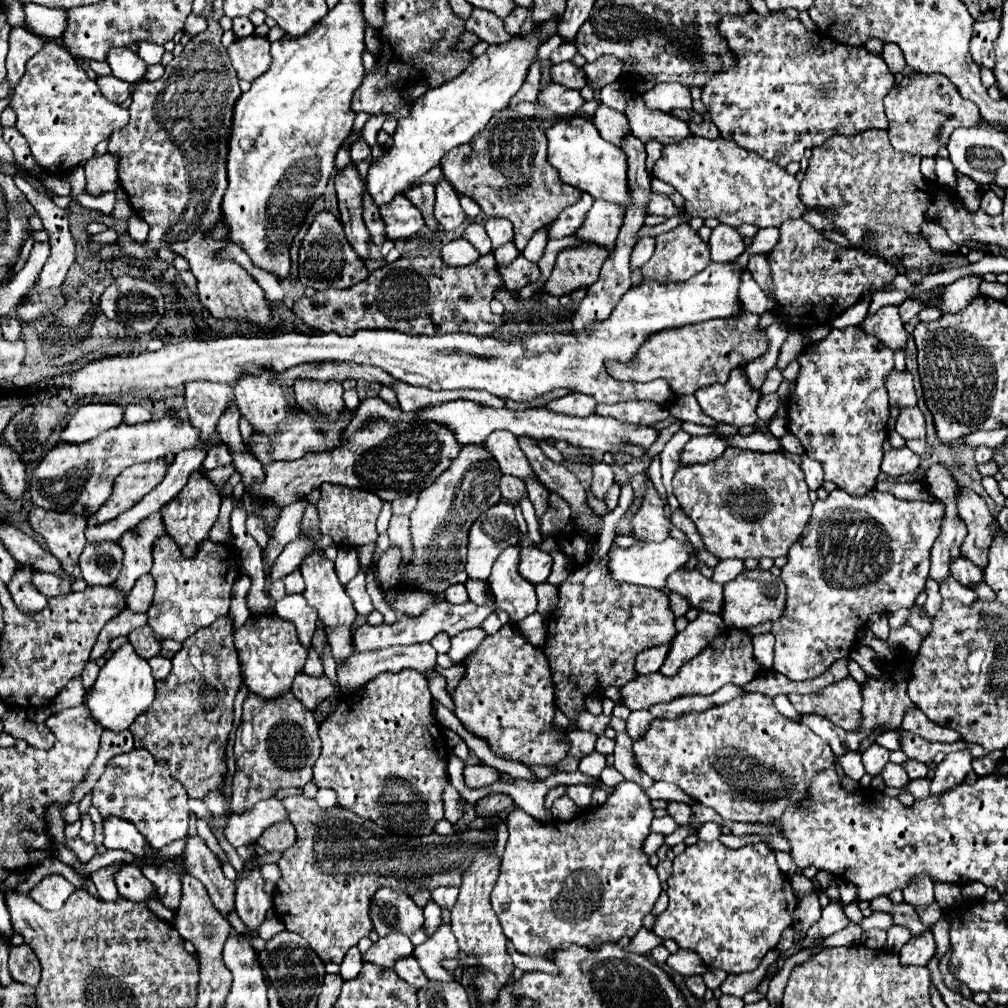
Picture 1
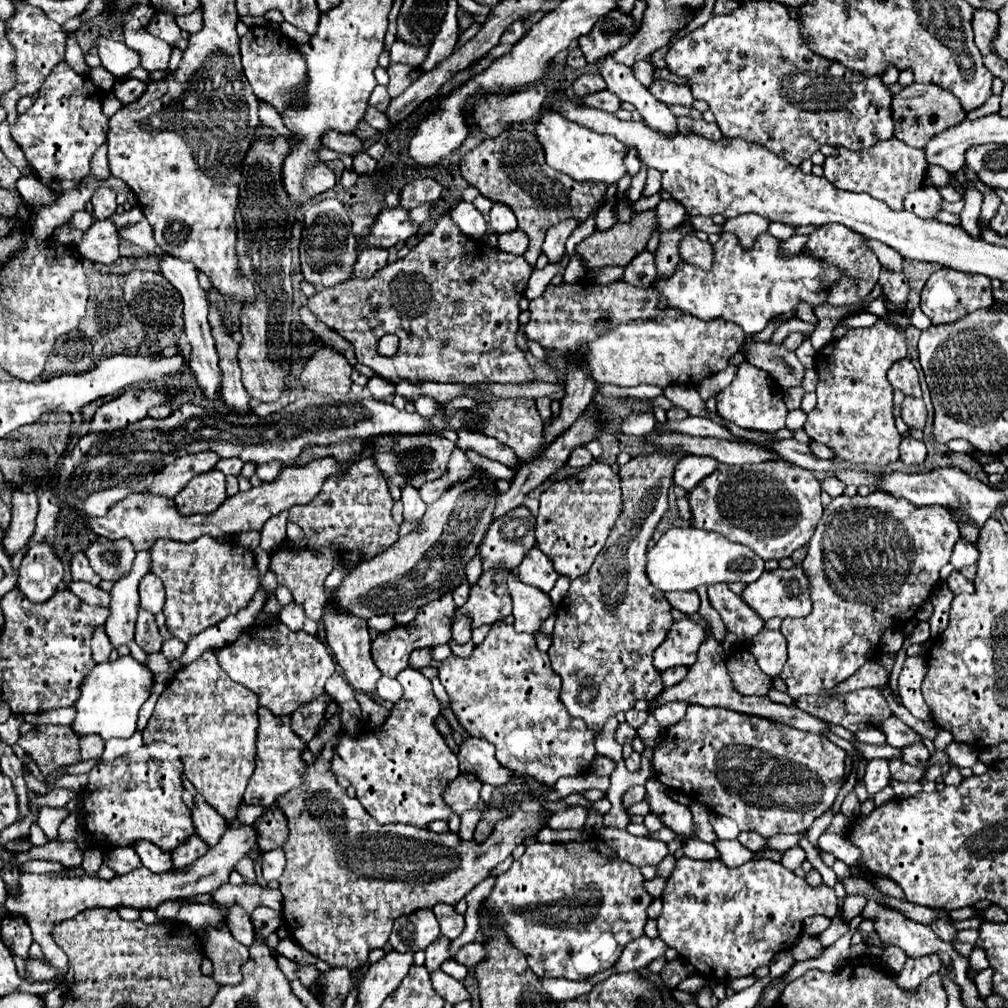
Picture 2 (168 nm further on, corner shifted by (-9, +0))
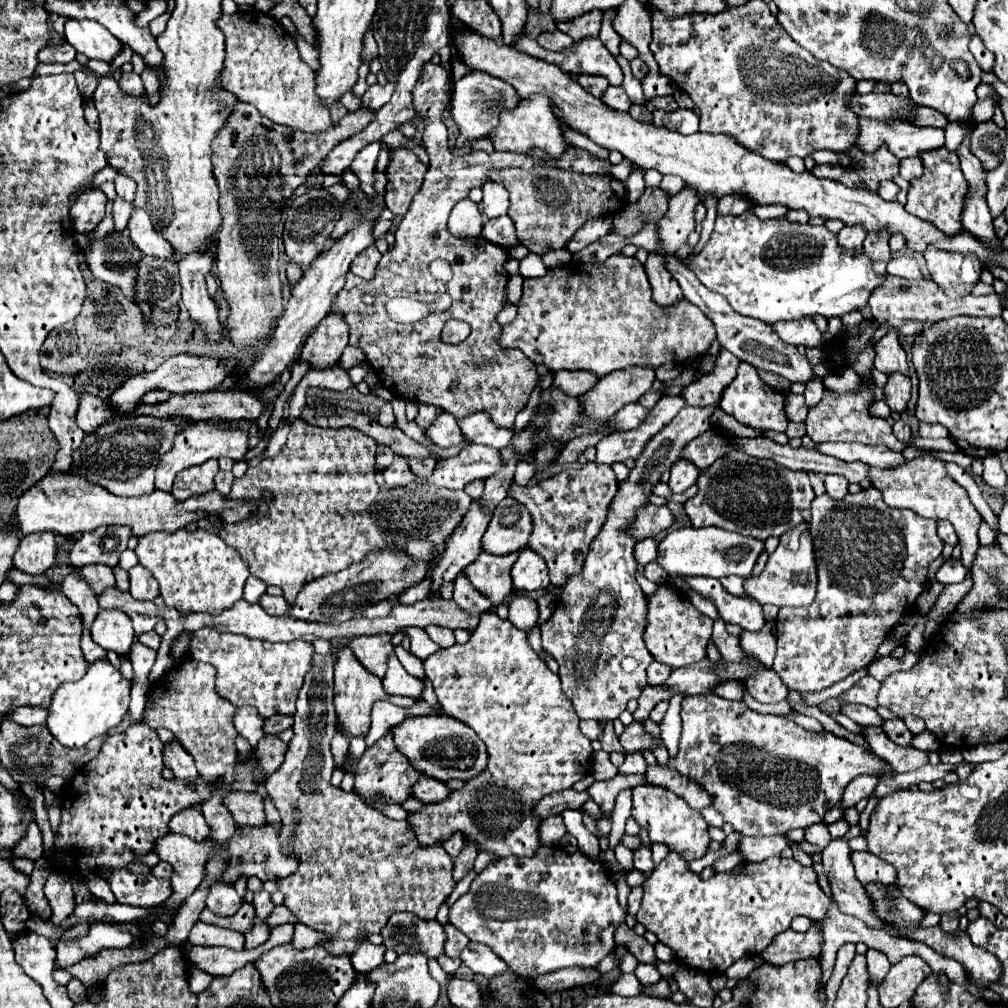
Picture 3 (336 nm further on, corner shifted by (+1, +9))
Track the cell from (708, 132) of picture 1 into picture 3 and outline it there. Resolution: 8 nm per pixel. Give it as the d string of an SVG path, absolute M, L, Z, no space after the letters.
M653 109L653 123L657 123L657 127L669 127L671 131L679 131L683 135L699 131L699 117L691 109L675 109L671 113Z

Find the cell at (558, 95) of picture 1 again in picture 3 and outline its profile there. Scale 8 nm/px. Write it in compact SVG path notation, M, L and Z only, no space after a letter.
M607 87L607 91L603 93L601 101L605 105L609 105L611 109L619 109L619 111L627 111L629 105L631 105L631 99L623 91L623 87Z

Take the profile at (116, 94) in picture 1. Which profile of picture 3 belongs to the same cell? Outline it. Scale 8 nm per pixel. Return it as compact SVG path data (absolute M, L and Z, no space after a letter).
M121 73L119 87L129 95L143 95L143 91L145 91L141 77L137 73Z

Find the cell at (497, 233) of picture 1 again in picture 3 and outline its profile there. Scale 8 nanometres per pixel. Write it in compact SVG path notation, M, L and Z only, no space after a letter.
M487 181L487 183L483 183L481 189L483 189L483 201L481 201L483 213L489 219L505 215L509 209L509 193L505 191L505 187L499 183Z

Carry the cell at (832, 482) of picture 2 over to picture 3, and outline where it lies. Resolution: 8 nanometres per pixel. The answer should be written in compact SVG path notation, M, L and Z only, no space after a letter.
M827 475L825 477L825 487L827 487L827 493L833 497L833 499L843 499L847 495L847 481L839 475Z

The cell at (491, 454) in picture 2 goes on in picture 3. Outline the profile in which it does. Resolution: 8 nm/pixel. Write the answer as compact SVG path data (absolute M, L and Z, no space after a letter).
M449 413L439 415L439 419L429 429L425 429L425 433L433 443L437 443L441 447L461 447L461 445L471 443L463 435L461 427L457 425L457 419L453 419L453 415L449 415Z

